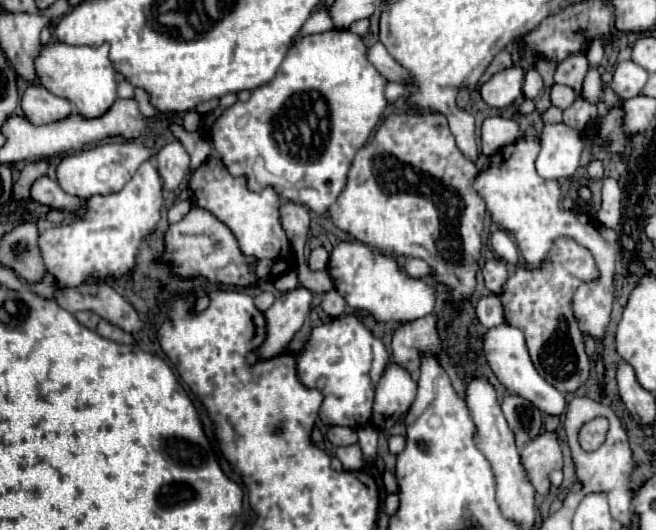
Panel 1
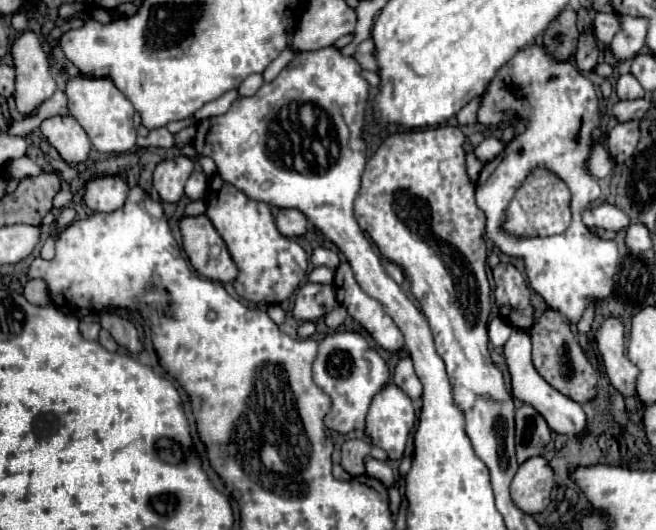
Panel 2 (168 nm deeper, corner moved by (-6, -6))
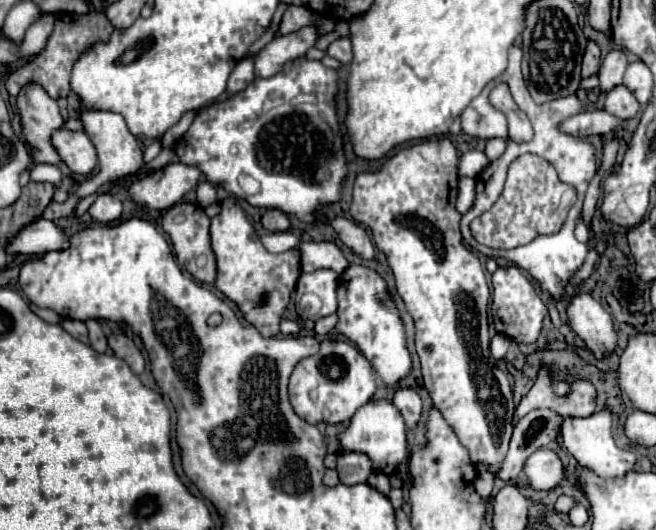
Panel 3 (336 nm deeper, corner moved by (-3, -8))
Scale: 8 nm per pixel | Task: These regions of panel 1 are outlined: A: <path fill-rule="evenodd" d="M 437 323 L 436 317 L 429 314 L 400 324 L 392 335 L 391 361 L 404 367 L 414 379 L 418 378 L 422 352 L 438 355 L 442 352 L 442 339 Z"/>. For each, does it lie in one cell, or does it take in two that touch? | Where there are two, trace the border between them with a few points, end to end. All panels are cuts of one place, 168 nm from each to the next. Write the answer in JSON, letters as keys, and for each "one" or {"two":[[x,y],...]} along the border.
{"A":"one"}

